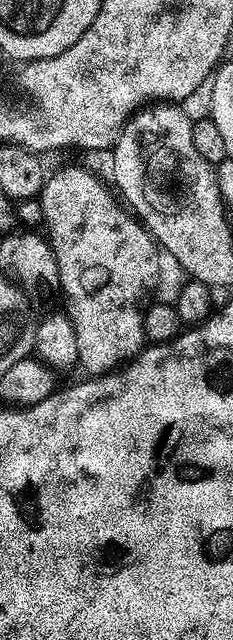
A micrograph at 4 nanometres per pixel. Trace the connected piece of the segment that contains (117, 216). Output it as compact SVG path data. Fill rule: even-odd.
M64 166L45 177L38 195L44 209L46 237L52 243L58 264L60 290L68 301L66 313L74 324L74 336L78 336L79 365L85 366L87 373L92 376L111 374L113 370L131 362L144 349L145 311L142 307L148 289L155 284L160 274L162 259L161 247L148 233L143 222L133 217L118 201L117 195L109 190L90 171L80 166Z

